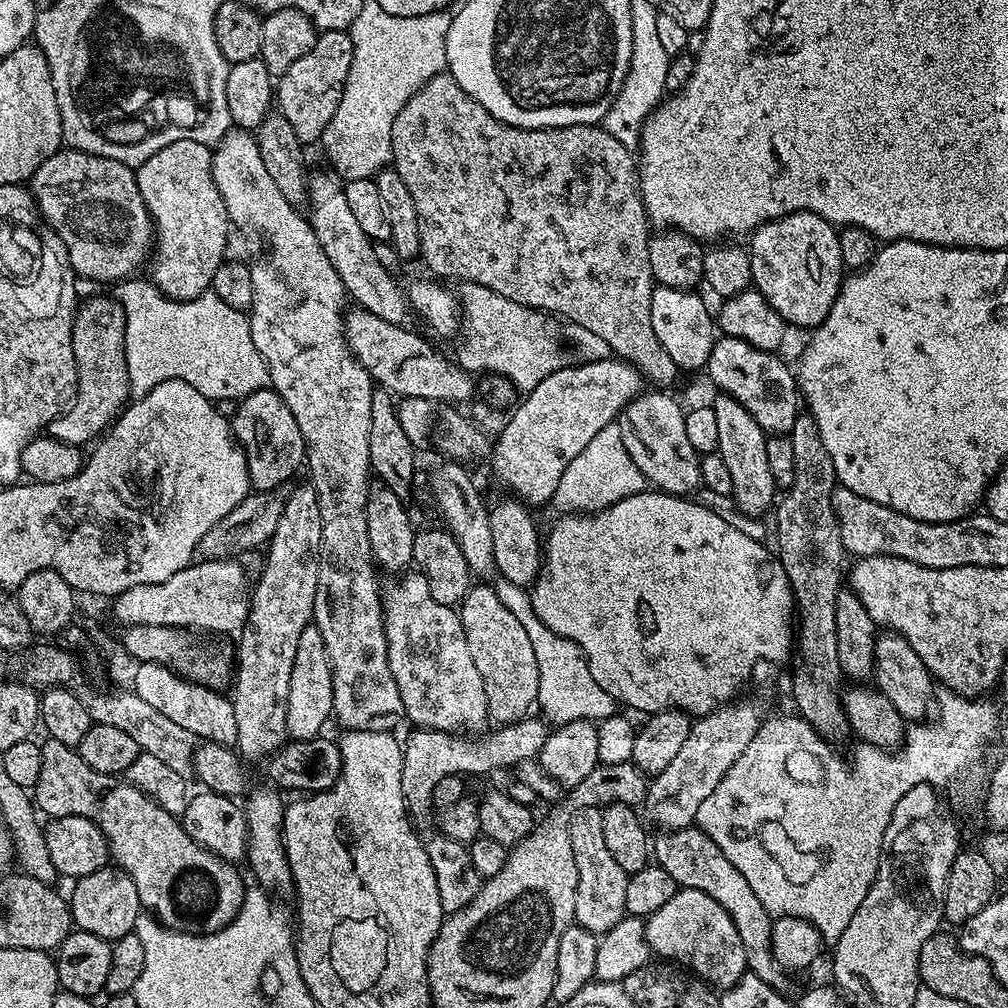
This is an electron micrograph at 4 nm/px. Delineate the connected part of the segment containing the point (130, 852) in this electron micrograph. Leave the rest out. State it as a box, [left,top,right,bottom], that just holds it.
[104,782,246,932]

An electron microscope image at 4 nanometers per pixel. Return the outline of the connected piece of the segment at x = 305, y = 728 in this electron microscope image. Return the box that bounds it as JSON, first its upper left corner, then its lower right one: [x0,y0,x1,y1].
[286,623,332,740]

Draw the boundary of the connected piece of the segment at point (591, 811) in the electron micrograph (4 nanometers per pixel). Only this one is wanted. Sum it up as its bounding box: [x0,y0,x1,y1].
[568,807,629,934]

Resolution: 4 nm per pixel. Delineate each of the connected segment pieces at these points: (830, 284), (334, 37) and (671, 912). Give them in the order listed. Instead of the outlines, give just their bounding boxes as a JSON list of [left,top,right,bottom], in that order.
[[748,232,844,328],[274,30,354,146],[644,888,748,989]]

